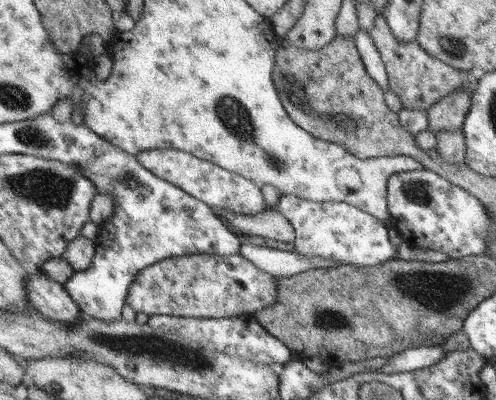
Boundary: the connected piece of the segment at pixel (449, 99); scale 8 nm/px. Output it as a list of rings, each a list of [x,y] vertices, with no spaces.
[[[472,90],[459,91],[440,99],[430,107],[428,126],[437,136],[438,133],[457,131],[463,125],[471,105]]]

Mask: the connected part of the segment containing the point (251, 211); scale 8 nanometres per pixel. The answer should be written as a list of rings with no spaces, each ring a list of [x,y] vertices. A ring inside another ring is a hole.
[[[153,148],[148,151],[140,151],[136,158],[156,175],[171,181],[173,185],[184,189],[184,192],[191,193],[193,197],[204,201],[214,209],[228,209],[241,215],[254,216],[263,214],[268,207],[271,207],[265,202],[261,188],[254,182],[189,152],[175,148]]]

